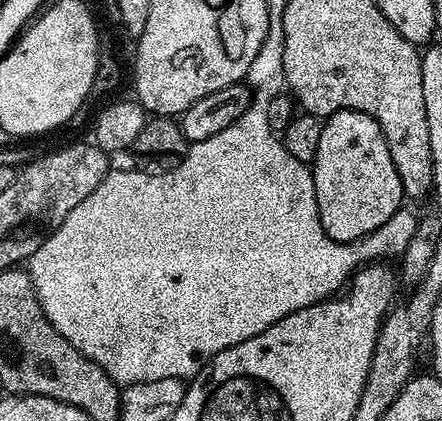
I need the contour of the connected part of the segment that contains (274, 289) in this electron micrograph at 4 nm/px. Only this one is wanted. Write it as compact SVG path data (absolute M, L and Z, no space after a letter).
M253 100L239 121L226 127L226 131L218 131L218 135L210 135L205 141L191 142L180 164L173 165L166 173L150 173L139 168L108 172L98 187L94 187L94 191L90 191L90 195L86 195L86 199L82 199L82 203L70 211L70 215L62 218L53 228L56 230L45 241L41 240L31 253L30 276L46 319L50 319L54 331L58 331L62 339L86 355L86 359L98 363L98 367L102 367L102 371L106 371L106 375L110 375L117 385L123 387L134 383L154 383L158 379L171 377L195 377L211 357L218 355L218 351L226 351L226 347L234 347L238 343L246 343L246 339L254 339L254 335L262 335L266 327L278 323L278 319L286 319L286 315L302 307L310 307L337 296L357 269L387 258L384 257L387 253L401 255L414 235L417 218L412 218L408 207L401 207L394 215L390 215L386 223L382 223L382 227L378 227L378 231L366 235L360 241L353 243L330 239L318 215L311 168L286 151L283 140L270 127L270 119L266 119L267 109L267 100Z

